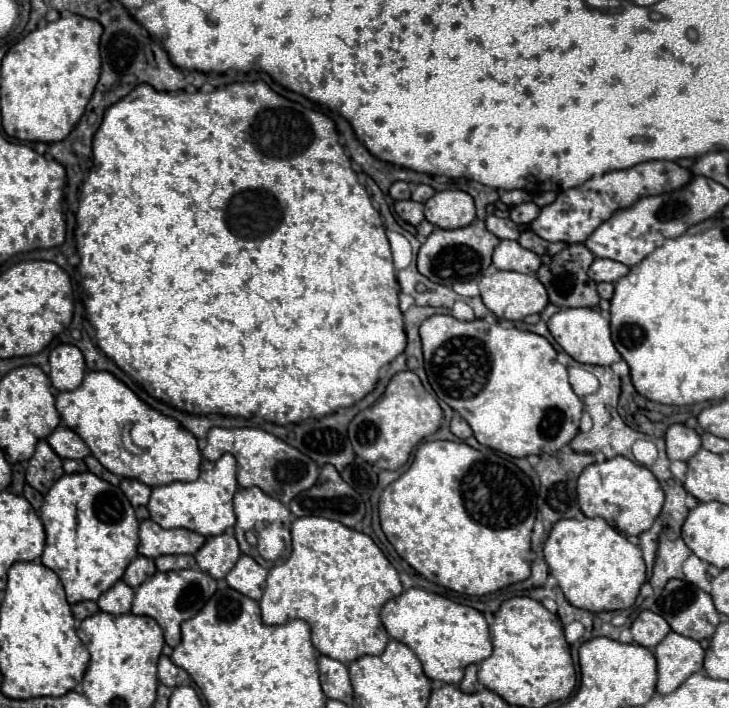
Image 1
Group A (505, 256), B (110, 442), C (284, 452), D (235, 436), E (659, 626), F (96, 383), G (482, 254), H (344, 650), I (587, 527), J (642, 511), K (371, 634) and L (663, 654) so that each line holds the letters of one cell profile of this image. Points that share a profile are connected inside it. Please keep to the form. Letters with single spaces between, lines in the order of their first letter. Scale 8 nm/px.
A
B F
C D
E
G
H K
I
J
L

